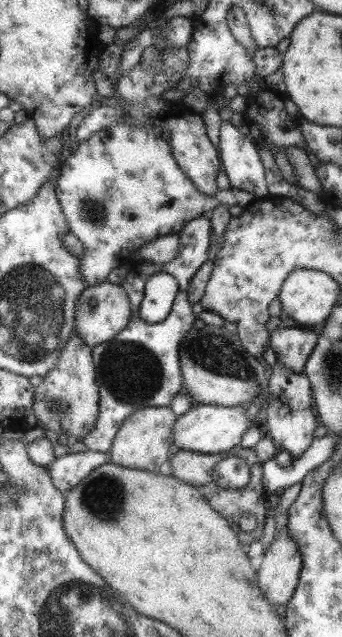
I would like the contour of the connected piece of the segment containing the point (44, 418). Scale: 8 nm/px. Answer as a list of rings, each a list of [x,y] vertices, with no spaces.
[[[73,328],[69,339],[57,356],[57,363],[35,387],[32,401],[32,413],[37,418],[37,427],[46,427],[51,431],[65,433],[70,443],[80,441],[94,426],[98,413],[98,383],[92,362],[92,347],[82,342],[78,331]]]

